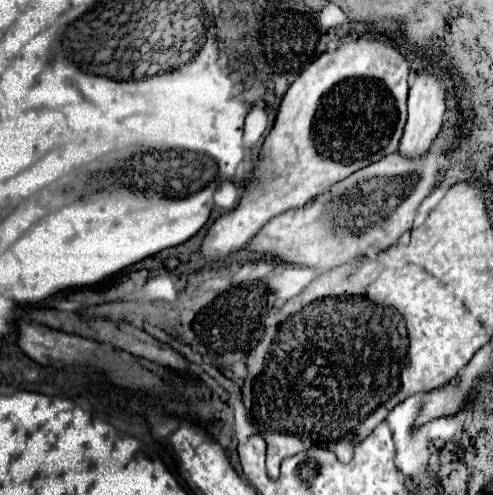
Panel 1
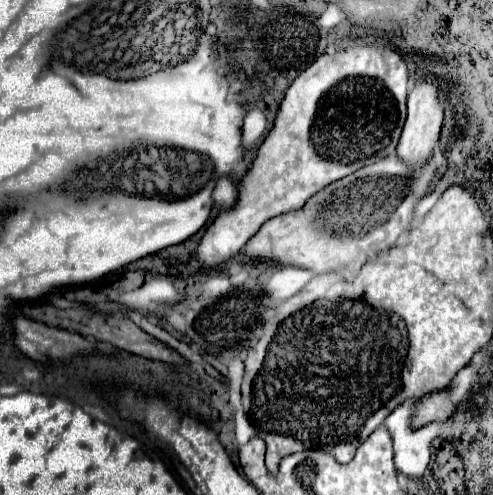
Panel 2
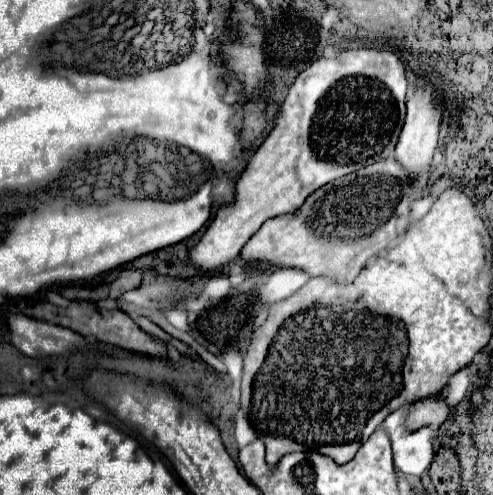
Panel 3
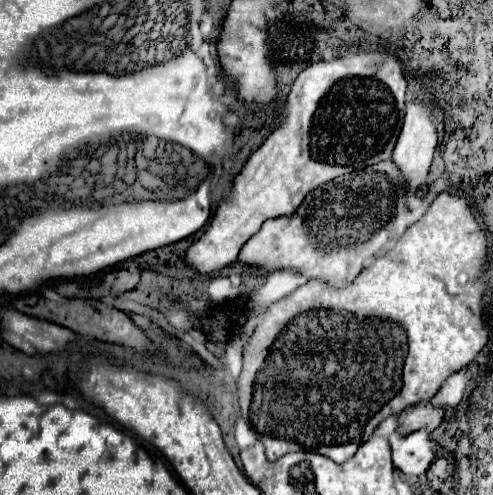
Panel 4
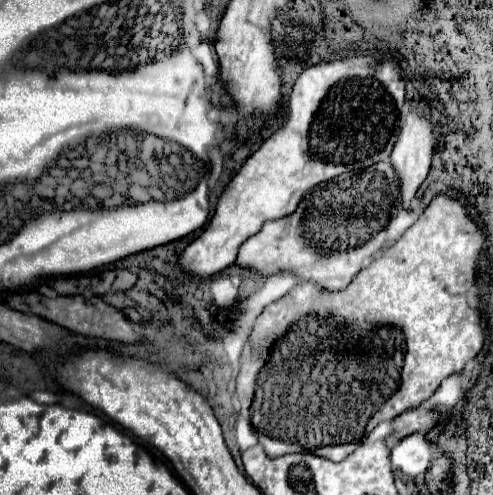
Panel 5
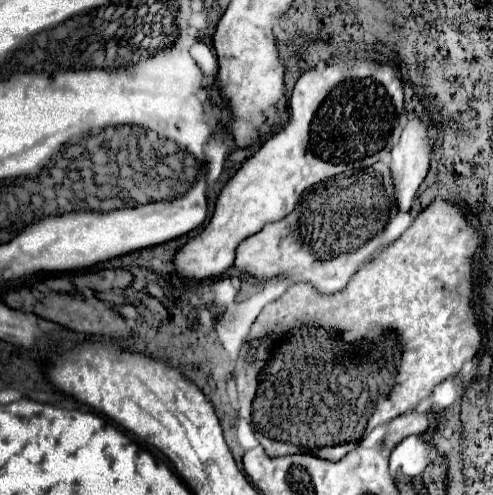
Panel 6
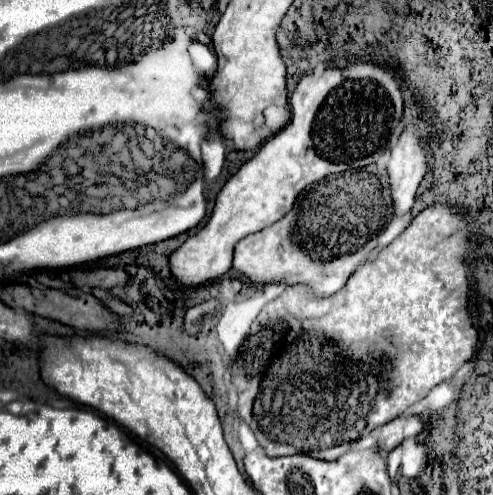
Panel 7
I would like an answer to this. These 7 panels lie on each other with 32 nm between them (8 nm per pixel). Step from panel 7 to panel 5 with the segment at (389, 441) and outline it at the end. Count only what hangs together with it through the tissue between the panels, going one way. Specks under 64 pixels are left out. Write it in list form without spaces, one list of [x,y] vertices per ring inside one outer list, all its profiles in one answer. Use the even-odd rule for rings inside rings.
[[[412,408],[402,412],[394,420],[394,432],[392,436],[404,438],[414,432],[428,432],[440,422],[440,414],[436,410],[422,410],[422,408]]]

